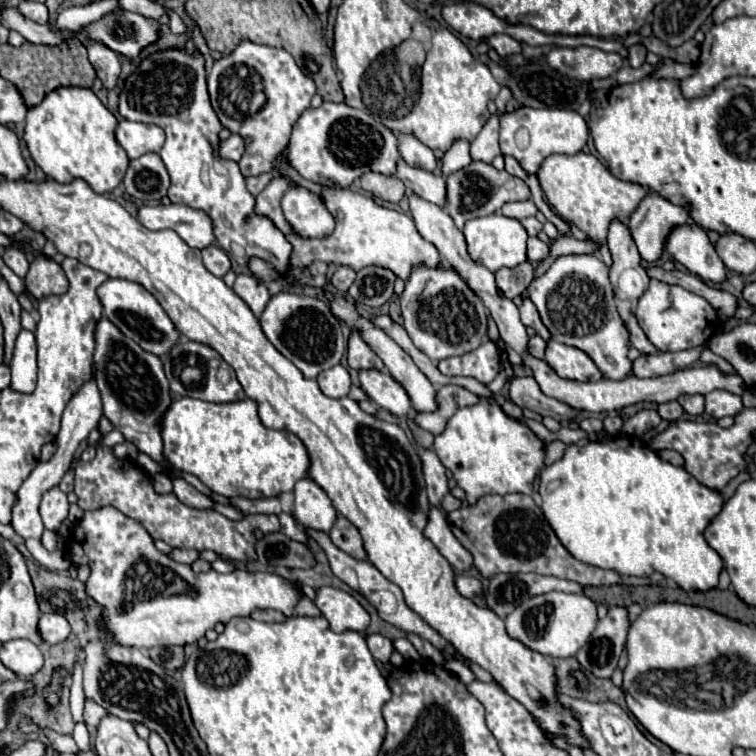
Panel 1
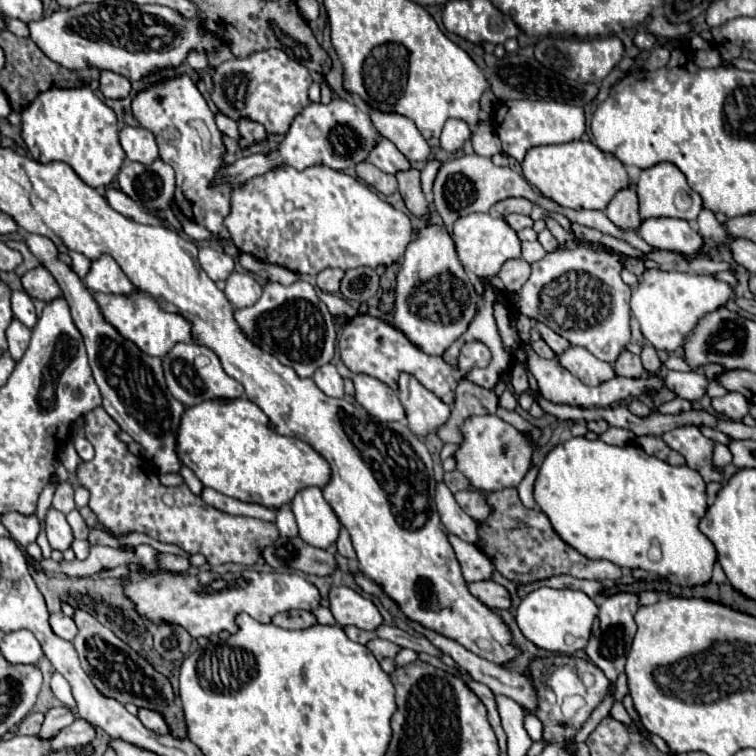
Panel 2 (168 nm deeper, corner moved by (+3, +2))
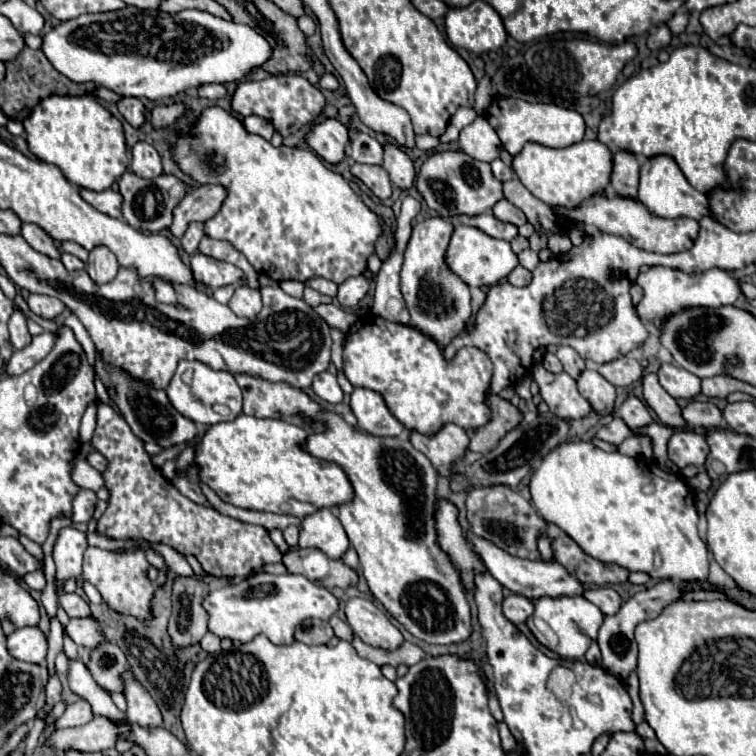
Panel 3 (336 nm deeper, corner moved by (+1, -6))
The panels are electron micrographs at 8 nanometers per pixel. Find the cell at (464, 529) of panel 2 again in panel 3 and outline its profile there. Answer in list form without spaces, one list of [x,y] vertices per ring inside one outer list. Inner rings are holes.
[[[473,535],[469,537],[475,551],[481,555],[481,559],[485,561],[487,565],[487,571],[503,585],[507,587],[509,591],[517,593],[517,595],[523,595],[527,599],[541,599],[541,597],[575,597],[575,595],[583,595],[583,583],[573,575],[569,573],[561,563],[553,561],[553,563],[545,563],[541,559],[537,561],[527,561],[527,559],[519,559],[519,557],[513,557],[505,551],[501,551],[499,547],[495,547],[493,543]]]

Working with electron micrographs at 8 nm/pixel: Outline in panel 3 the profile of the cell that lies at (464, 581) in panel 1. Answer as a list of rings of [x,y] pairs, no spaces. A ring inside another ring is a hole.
[[[509,595],[505,601],[503,601],[503,613],[509,621],[513,621],[515,625],[519,623],[525,623],[529,619],[529,615],[533,615],[533,601],[529,601],[527,597],[523,595]]]

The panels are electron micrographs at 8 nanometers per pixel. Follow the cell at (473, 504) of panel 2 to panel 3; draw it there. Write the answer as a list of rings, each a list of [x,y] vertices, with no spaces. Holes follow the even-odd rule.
[[[475,487],[467,495],[467,519],[477,537],[521,559],[537,559],[537,541],[539,537],[547,537],[547,521],[535,513],[529,501],[509,487]]]

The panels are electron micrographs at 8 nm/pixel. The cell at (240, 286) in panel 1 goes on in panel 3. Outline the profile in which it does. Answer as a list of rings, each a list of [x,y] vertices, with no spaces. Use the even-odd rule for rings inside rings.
[[[239,285],[229,301],[229,309],[235,315],[253,319],[253,315],[257,315],[261,311],[261,293],[257,289],[247,287],[247,285],[243,285],[243,287]]]

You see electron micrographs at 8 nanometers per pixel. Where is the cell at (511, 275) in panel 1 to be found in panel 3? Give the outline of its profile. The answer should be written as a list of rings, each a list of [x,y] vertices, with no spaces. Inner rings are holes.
[[[517,265],[517,267],[509,273],[507,281],[509,281],[511,285],[515,285],[515,287],[525,287],[525,285],[531,283],[531,271],[527,271],[525,267]]]

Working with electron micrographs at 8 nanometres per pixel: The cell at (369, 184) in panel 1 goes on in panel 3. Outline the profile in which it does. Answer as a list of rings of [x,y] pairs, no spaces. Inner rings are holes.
[[[355,163],[351,167],[351,173],[357,179],[361,179],[379,199],[389,199],[391,197],[389,173],[381,165],[361,165],[361,163]]]

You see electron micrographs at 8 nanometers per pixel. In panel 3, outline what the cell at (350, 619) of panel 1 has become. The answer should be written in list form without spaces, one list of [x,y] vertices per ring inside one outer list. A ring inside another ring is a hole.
[[[349,599],[345,605],[345,615],[353,633],[373,647],[393,651],[405,641],[401,631],[387,619],[387,615],[367,599]]]

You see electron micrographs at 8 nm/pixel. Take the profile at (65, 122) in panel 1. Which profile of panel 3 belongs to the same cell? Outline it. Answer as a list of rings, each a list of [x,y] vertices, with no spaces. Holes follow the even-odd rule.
[[[51,95],[33,109],[23,125],[31,153],[45,163],[57,165],[77,187],[105,191],[125,173],[129,165],[121,121],[101,107],[91,95]]]

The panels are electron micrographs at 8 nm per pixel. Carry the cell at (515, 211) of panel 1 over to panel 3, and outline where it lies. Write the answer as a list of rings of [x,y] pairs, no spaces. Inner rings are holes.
[[[501,199],[501,201],[495,203],[495,207],[493,207],[493,215],[495,215],[497,219],[507,221],[507,223],[513,223],[513,225],[517,225],[517,227],[521,227],[521,225],[527,223],[525,213],[523,213],[519,207],[515,207],[513,203],[509,203],[507,199]]]

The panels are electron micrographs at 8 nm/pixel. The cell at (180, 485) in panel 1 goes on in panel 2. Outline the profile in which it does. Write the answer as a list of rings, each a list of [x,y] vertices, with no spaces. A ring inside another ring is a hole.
[[[27,233],[27,245],[35,257],[39,257],[41,265],[45,265],[53,277],[57,279],[63,297],[67,299],[71,307],[73,321],[77,329],[81,331],[89,355],[89,367],[93,371],[95,383],[103,397],[103,409],[117,421],[117,425],[129,433],[143,449],[145,457],[153,461],[153,465],[159,469],[159,473],[179,473],[181,463],[175,453],[175,437],[179,429],[179,419],[185,411],[185,405],[179,403],[171,393],[167,393],[163,367],[159,363],[159,357],[151,357],[129,339],[123,339],[111,323],[103,319],[103,313],[99,311],[99,305],[95,303],[89,289],[83,285],[83,281],[77,277],[77,281],[67,281],[71,269],[57,259],[57,247],[41,237]]]

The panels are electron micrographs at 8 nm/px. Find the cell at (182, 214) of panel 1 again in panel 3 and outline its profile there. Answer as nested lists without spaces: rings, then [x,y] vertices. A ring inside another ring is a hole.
[[[81,189],[81,197],[91,205],[95,207],[97,211],[109,215],[109,217],[115,217],[115,219],[123,219],[121,215],[121,195],[115,193],[113,189],[105,189],[105,191],[91,191],[91,189]]]

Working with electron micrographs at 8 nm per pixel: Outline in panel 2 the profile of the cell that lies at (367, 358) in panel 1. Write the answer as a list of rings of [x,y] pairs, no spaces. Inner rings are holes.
[[[359,315],[345,323],[343,333],[339,337],[339,355],[351,373],[371,375],[371,377],[387,383],[391,389],[397,389],[399,373],[411,373],[447,405],[453,403],[453,391],[457,387],[457,381],[463,379],[465,373],[471,371],[473,367],[485,367],[491,361],[489,349],[483,343],[473,341],[473,343],[465,343],[461,347],[457,363],[451,365],[443,357],[431,357],[431,355],[419,351],[399,329],[391,327],[389,323],[385,323],[381,319],[369,317],[369,315]]]

